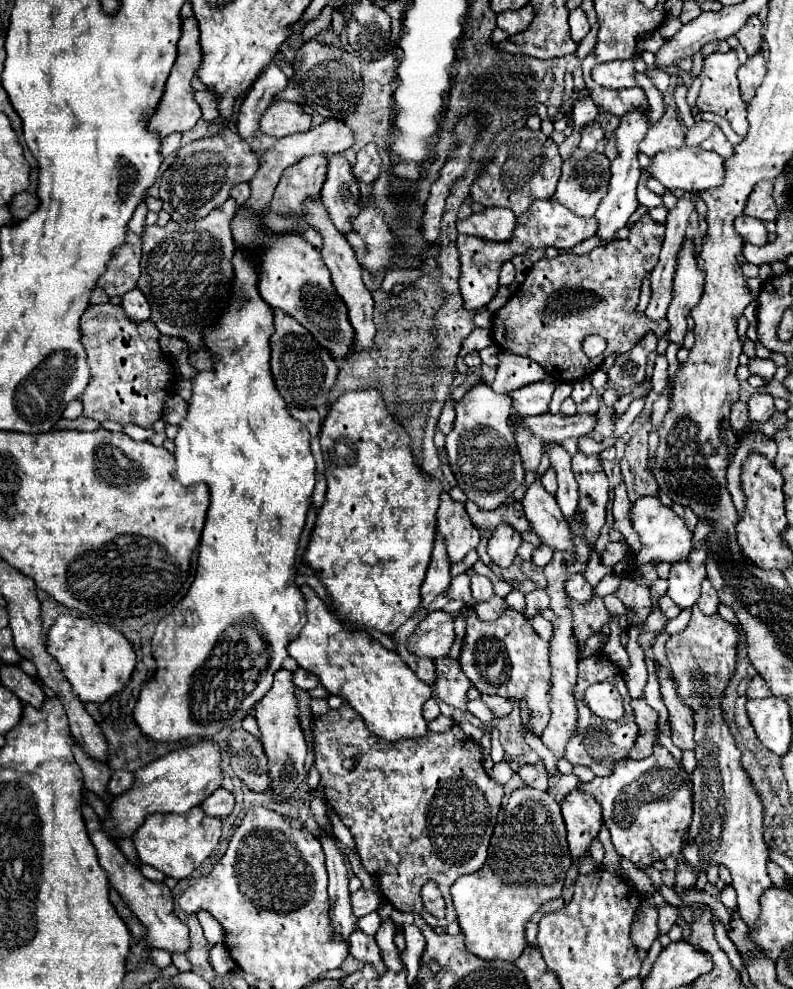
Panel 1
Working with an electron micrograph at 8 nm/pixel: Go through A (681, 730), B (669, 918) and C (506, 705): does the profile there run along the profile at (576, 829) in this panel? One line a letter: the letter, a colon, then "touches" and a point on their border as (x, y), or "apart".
A: apart
B: apart
C: apart

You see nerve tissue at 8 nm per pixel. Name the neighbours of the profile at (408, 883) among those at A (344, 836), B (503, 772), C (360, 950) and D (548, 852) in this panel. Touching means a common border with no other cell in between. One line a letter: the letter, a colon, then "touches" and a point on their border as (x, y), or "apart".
A: touches (343, 823)
B: touches (494, 780)
C: apart
D: touches (477, 869)

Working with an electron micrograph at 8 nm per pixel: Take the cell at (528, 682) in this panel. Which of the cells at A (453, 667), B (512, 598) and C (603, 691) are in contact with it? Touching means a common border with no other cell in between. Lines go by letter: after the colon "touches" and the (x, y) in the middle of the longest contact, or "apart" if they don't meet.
A: touches (464, 672)
B: touches (515, 609)
C: apart

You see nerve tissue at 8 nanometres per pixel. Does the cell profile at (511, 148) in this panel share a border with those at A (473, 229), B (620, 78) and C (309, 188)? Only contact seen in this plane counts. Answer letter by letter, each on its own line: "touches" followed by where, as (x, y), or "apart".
A: touches (503, 207)
B: apart
C: apart

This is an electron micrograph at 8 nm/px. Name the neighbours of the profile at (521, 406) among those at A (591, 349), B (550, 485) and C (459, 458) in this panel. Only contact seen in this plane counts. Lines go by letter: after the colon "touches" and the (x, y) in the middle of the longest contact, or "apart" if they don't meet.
A: apart
B: apart
C: touches (512, 403)

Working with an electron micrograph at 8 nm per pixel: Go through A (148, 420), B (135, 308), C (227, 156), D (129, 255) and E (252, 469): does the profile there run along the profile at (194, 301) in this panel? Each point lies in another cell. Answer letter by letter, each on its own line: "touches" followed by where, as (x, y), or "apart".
A: touches (156, 326)
B: touches (146, 299)
C: touches (200, 218)
D: touches (139, 261)
E: touches (228, 300)

